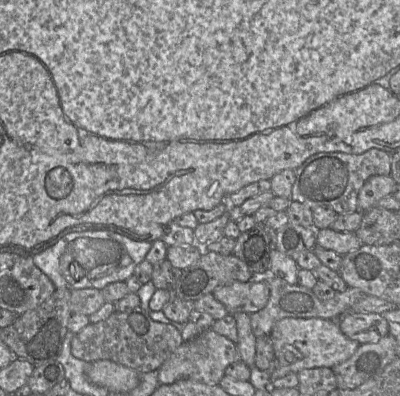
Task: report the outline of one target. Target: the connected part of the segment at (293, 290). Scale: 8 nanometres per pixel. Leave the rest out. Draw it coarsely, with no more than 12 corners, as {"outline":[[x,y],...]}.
{"outline":[[267,277],[270,296],[250,315],[256,338],[284,318],[338,320],[366,296],[348,287],[323,301],[312,289]]}

